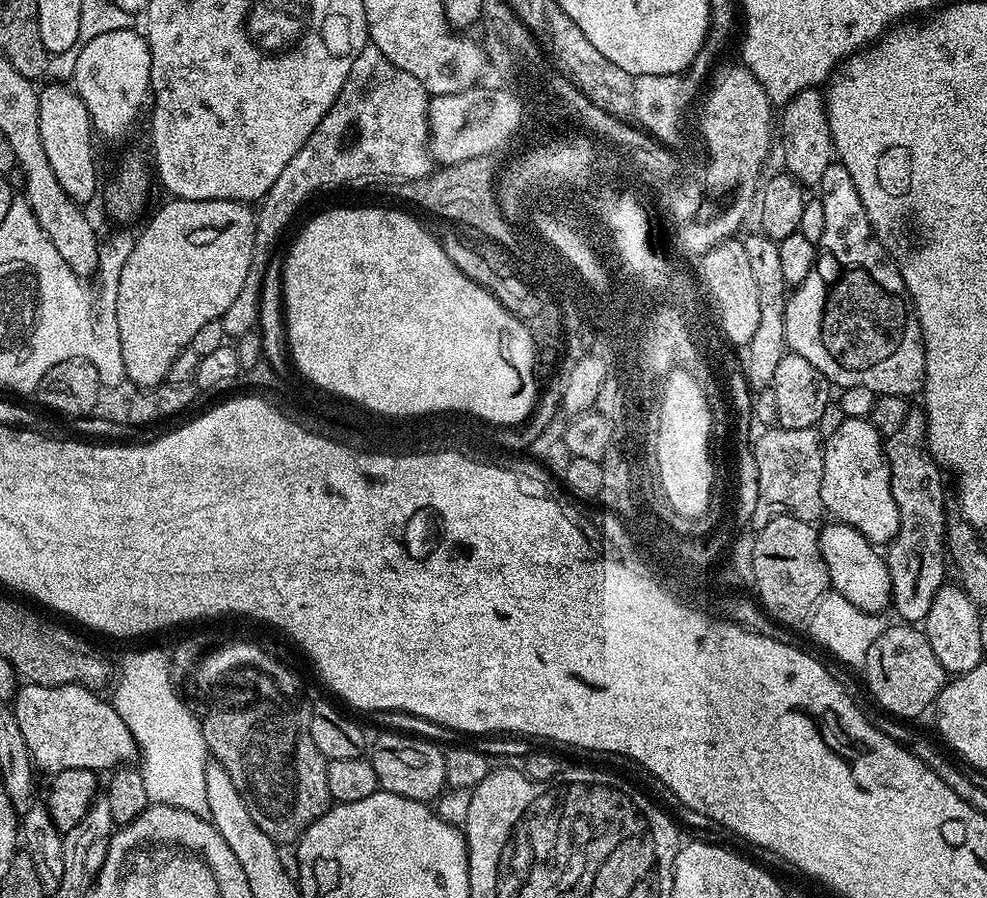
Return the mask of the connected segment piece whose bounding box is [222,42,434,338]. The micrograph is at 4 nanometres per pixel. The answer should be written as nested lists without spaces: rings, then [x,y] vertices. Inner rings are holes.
[[[367,43],[354,58],[350,74],[330,110],[318,122],[314,134],[306,138],[302,150],[290,158],[286,170],[278,174],[278,182],[259,201],[256,212],[256,245],[252,251],[250,270],[238,298],[230,302],[230,310],[222,317],[229,338],[244,336],[257,327],[260,318],[260,289],[264,287],[264,273],[273,263],[272,247],[292,220],[292,215],[319,188],[331,184],[356,184],[359,180],[399,182],[422,178],[433,172],[434,161],[428,148],[428,101],[424,84],[398,70],[390,58],[372,43]],[[352,131],[356,137],[349,144],[344,139]]]

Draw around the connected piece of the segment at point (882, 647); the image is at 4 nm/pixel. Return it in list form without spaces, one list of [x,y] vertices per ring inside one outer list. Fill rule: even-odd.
[[[908,622],[889,623],[874,646],[870,646],[862,665],[864,684],[868,692],[889,712],[889,717],[911,722],[915,716],[935,705],[946,683],[942,662],[938,662],[926,634]]]

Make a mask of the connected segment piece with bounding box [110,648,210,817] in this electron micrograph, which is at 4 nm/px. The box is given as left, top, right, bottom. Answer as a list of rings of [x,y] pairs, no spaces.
[[[148,648],[125,658],[110,702],[118,710],[122,722],[130,726],[139,759],[144,759],[144,765],[140,764],[138,769],[149,801],[207,817],[206,766],[210,762],[210,753],[201,721],[192,717],[175,687],[169,653],[165,649],[163,652],[160,648]]]

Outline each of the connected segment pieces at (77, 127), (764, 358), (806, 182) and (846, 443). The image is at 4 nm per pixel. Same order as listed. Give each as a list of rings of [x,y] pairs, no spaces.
[[[67,83],[48,84],[39,89],[40,101],[38,102],[38,131],[42,134],[42,146],[46,150],[46,159],[58,177],[58,183],[62,190],[78,205],[88,206],[88,203],[96,196],[96,187],[100,184],[100,176],[96,173],[96,148],[92,145],[94,131],[91,116],[87,112],[87,106],[82,98]]]
[[[753,230],[749,236],[743,237],[746,246],[746,255],[749,260],[750,271],[754,283],[758,286],[759,317],[758,326],[754,338],[743,349],[744,365],[742,371],[748,380],[748,387],[752,390],[768,390],[772,387],[774,370],[778,370],[778,362],[782,362],[786,351],[784,339],[786,338],[786,302],[790,285],[786,278],[782,278],[782,266],[778,255],[778,243],[770,237],[765,236],[759,230]]]
[[[807,88],[788,101],[782,112],[782,154],[785,171],[805,187],[815,187],[819,185],[823,172],[834,162],[835,157],[825,97],[819,89]]]
[[[845,418],[823,441],[824,465],[822,466],[822,506],[833,521],[852,526],[873,544],[887,546],[898,534],[898,506],[894,502],[894,494],[890,486],[890,466],[884,453],[884,440],[874,430],[871,419],[849,420]]]

